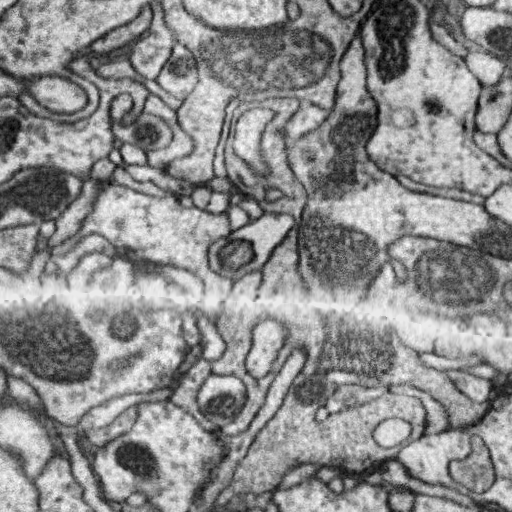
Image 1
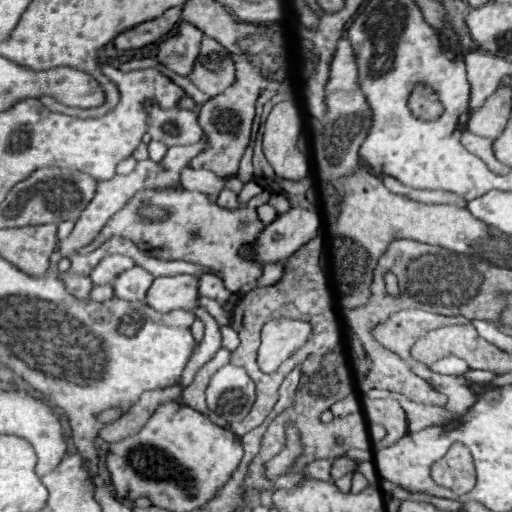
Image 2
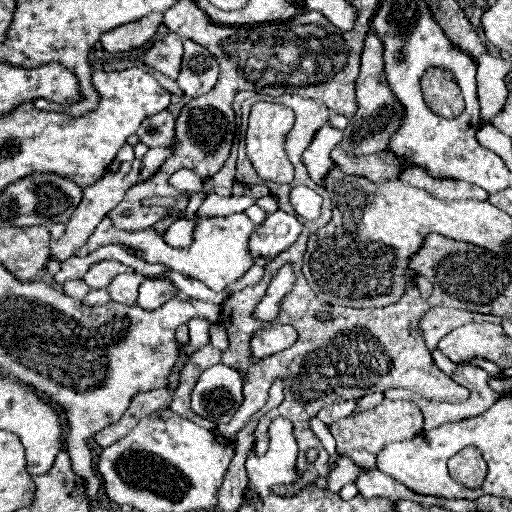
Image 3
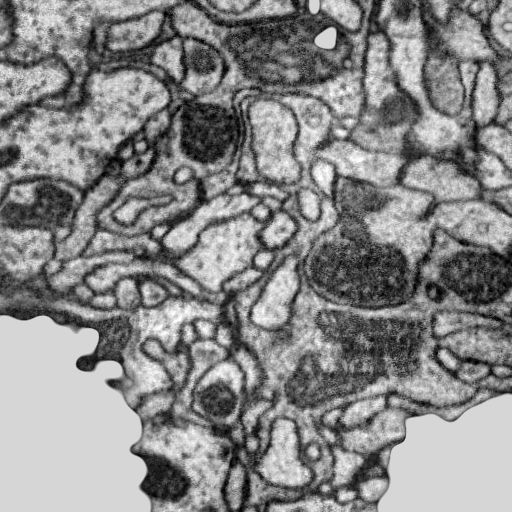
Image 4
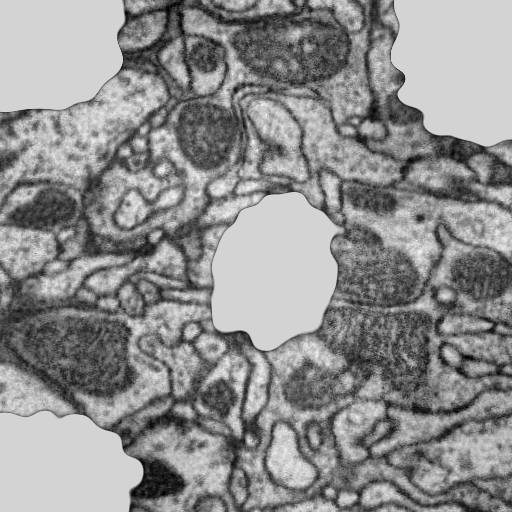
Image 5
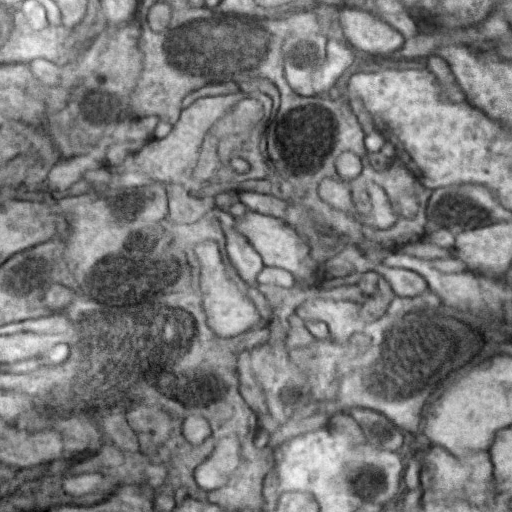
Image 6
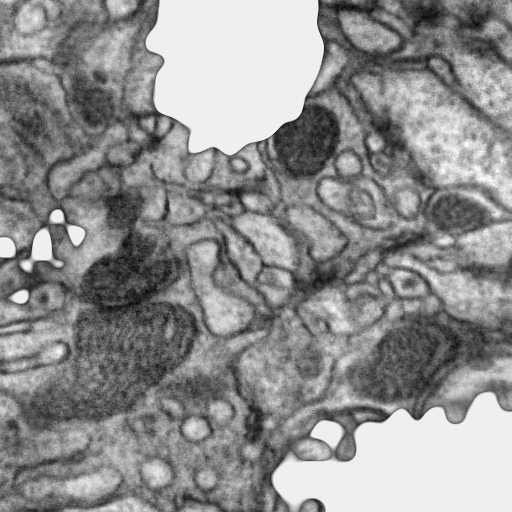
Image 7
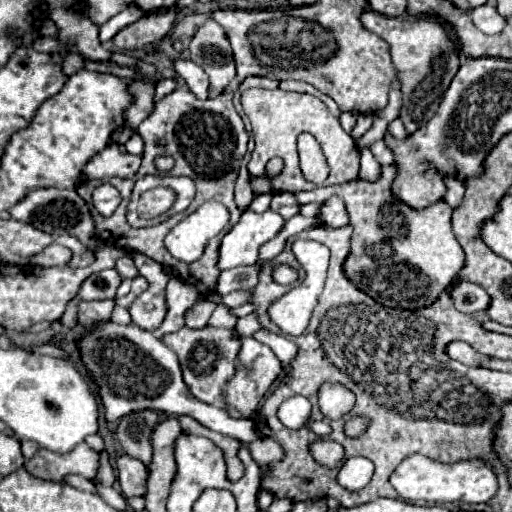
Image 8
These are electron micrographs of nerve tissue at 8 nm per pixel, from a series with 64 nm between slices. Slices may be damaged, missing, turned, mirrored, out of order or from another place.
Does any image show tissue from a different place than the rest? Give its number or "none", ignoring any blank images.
none

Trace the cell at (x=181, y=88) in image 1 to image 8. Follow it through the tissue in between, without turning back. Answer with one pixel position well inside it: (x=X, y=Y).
(x=210, y=49)

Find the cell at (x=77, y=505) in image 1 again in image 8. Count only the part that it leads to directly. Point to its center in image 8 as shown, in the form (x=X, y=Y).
(x=84, y=460)

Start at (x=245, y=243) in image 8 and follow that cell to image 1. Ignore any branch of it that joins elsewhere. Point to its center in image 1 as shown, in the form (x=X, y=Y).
(x=147, y=230)

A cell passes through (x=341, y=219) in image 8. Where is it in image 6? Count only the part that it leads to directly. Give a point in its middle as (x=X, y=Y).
(x=183, y=208)

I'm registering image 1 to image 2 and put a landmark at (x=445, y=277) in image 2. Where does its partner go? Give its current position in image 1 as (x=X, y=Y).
(x=463, y=273)

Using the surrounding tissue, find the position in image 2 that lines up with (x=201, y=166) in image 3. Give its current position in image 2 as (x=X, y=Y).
(x=219, y=163)

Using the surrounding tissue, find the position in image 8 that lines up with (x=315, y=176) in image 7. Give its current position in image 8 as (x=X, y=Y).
(x=196, y=176)

